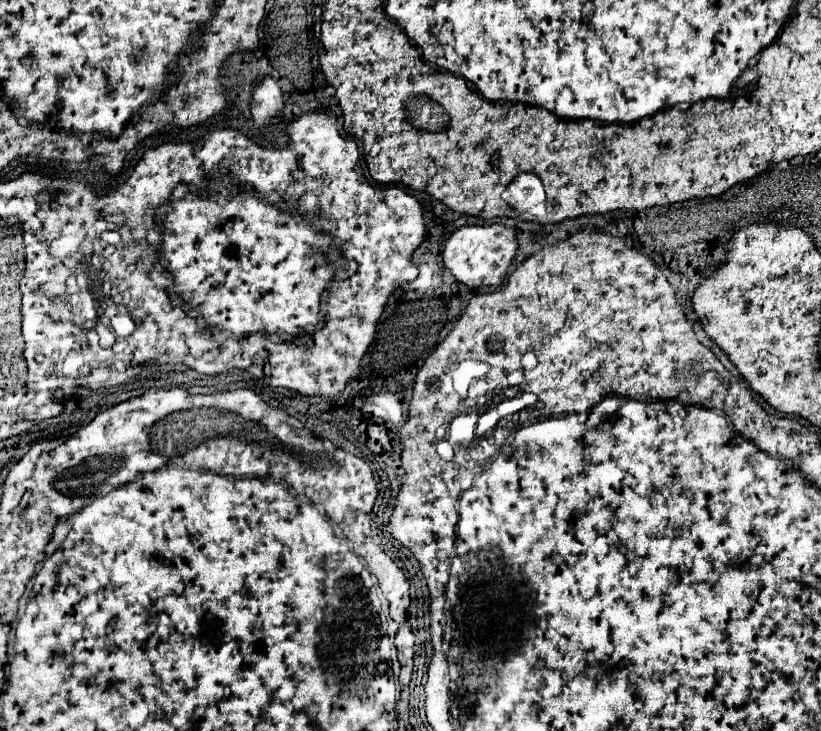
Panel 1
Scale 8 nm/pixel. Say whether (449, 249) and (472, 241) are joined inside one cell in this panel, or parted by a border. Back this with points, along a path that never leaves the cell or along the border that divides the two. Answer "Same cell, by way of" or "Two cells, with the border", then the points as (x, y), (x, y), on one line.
Same cell, by way of (460, 245)

